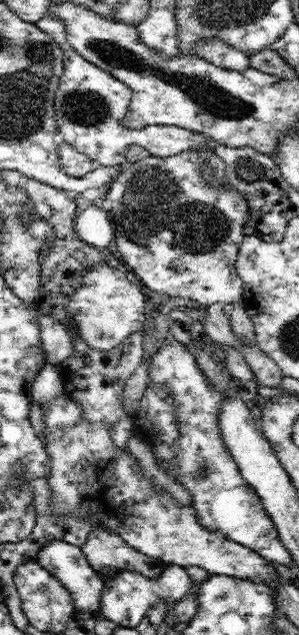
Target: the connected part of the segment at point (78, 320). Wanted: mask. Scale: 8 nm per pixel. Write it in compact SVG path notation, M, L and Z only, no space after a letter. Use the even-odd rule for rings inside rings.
M100 263L88 269L82 286L68 303L66 312L74 317L74 332L86 342L88 348L107 352L116 348L134 332L143 332L145 307L149 297L144 288L137 287L127 278L116 278L110 265Z

